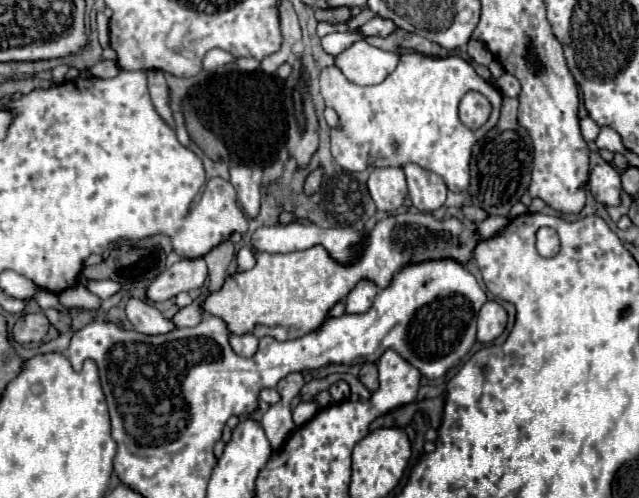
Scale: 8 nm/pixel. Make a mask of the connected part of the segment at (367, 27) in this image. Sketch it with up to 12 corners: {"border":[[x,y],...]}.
{"border":[[374,17],[362,25],[362,37],[386,37],[392,21]]}

